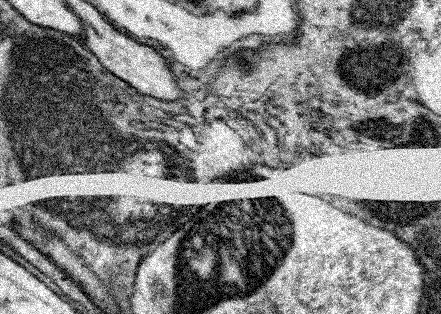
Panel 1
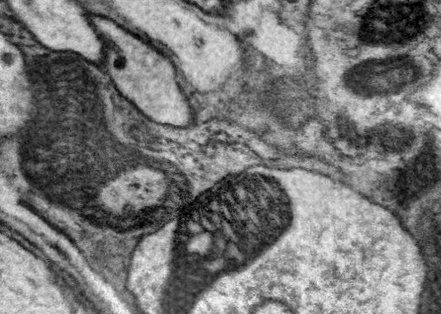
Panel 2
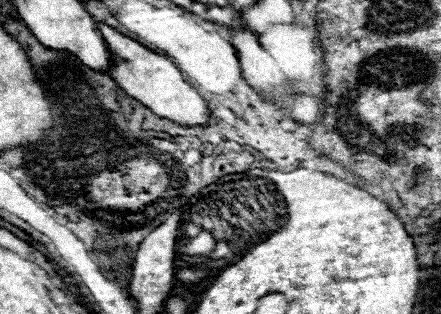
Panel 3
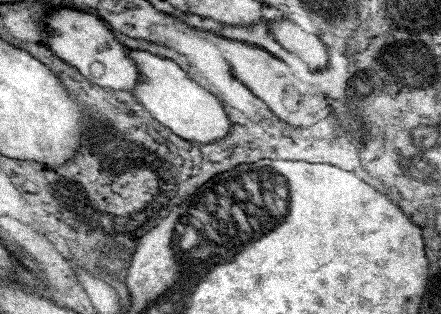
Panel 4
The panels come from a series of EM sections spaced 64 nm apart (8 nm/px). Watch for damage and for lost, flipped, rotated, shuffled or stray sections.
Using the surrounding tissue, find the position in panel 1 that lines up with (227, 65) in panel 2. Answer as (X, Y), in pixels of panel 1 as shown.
(226, 51)

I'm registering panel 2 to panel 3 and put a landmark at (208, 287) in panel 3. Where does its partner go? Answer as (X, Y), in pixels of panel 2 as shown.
(204, 288)

